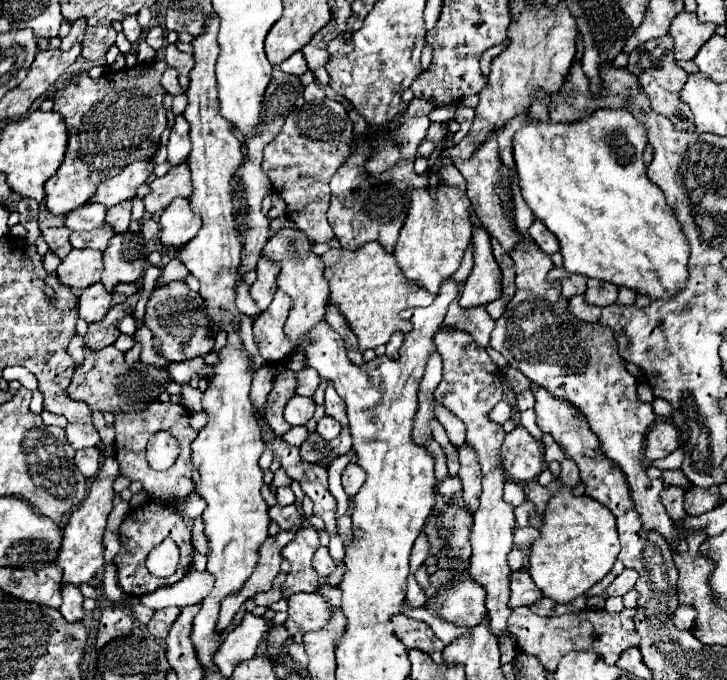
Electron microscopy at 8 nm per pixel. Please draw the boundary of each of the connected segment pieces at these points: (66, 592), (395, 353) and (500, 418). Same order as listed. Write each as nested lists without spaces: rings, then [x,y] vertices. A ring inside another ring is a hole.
[[[64,585],[62,587],[62,605],[60,605],[60,613],[68,623],[78,623],[84,617],[84,609],[82,609],[82,593],[76,585]]]
[[[394,333],[386,345],[385,355],[389,358],[396,359],[399,357],[399,349],[404,341],[403,333]],[[398,337],[400,337],[400,341],[398,341]]]
[[[500,401],[500,403],[488,413],[488,417],[490,417],[494,423],[504,423],[504,421],[510,419],[510,415],[512,415],[512,411],[510,411],[510,405],[508,405],[506,401]]]

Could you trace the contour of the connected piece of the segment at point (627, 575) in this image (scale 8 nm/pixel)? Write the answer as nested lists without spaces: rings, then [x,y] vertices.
[[[624,569],[612,583],[610,583],[610,587],[606,589],[606,595],[608,597],[614,597],[614,595],[626,595],[632,587],[634,587],[634,583],[636,583],[636,579],[638,579],[638,573],[636,571],[632,571],[632,569]]]

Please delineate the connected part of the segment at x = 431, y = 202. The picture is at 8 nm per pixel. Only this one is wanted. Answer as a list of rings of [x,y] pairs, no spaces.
[[[440,185],[436,189],[436,199],[432,199],[428,189],[414,189],[410,191],[410,211],[394,247],[394,257],[408,281],[430,293],[438,293],[440,283],[460,267],[470,237],[470,201],[464,191]]]

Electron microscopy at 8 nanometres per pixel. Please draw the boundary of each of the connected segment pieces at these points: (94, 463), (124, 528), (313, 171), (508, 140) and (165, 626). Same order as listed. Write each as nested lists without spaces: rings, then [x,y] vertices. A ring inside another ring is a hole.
[[[98,447],[92,449],[80,449],[76,451],[76,467],[82,471],[84,477],[94,477],[100,467],[102,451]]]
[[[148,499],[142,507],[130,509],[130,513],[126,515],[126,519],[120,525],[120,551],[114,557],[114,563],[118,567],[118,583],[122,587],[122,591],[126,595],[132,597],[142,597],[146,593],[152,593],[160,587],[172,585],[176,581],[180,581],[190,565],[192,565],[192,555],[194,555],[194,547],[192,547],[192,519],[184,517],[180,511],[180,505],[184,501],[172,501],[172,505],[168,505],[166,501],[156,501],[156,499]],[[164,539],[172,539],[178,547],[180,547],[180,565],[176,569],[176,573],[168,579],[156,579],[148,573],[146,569],[146,555],[150,553],[152,547],[160,545]]]
[[[322,99],[304,103],[300,109],[292,111],[278,137],[264,149],[264,173],[270,177],[274,191],[286,201],[290,219],[300,231],[314,239],[314,243],[328,243],[334,237],[326,217],[330,205],[328,183],[352,153],[352,143],[354,133],[346,107],[338,101]]]
[[[528,113],[520,114],[520,117],[516,117],[514,121],[512,121],[512,125],[508,125],[506,129],[502,129],[500,133],[498,133],[498,145],[500,145],[500,155],[502,155],[502,163],[504,165],[508,165],[512,171],[516,171],[514,167],[514,157],[512,157],[512,137],[514,137],[514,133],[520,129],[520,125],[526,125],[526,123],[520,123],[522,119],[528,119]]]
[[[168,607],[168,609],[156,611],[152,621],[148,623],[148,631],[158,639],[166,639],[168,637],[168,629],[172,627],[172,621],[176,621],[178,615],[180,615],[180,609],[176,609],[176,607]]]

